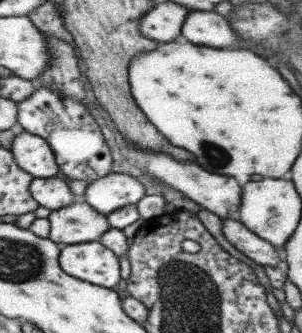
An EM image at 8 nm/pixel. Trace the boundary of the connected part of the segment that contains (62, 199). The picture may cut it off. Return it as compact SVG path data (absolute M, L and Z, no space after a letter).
M58 177L33 178L29 186L31 197L49 210L55 211L66 207L78 199L71 192L69 183Z

